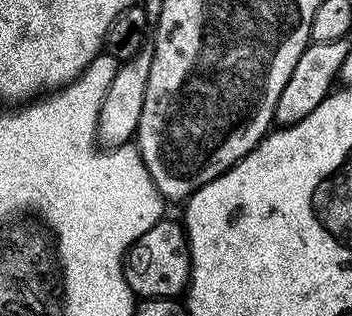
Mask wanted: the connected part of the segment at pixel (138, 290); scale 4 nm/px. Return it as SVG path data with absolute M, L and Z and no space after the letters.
M169 218L145 232L131 246L124 259L124 274L132 293L140 299L180 297L190 283L191 259L187 250L186 231Z

